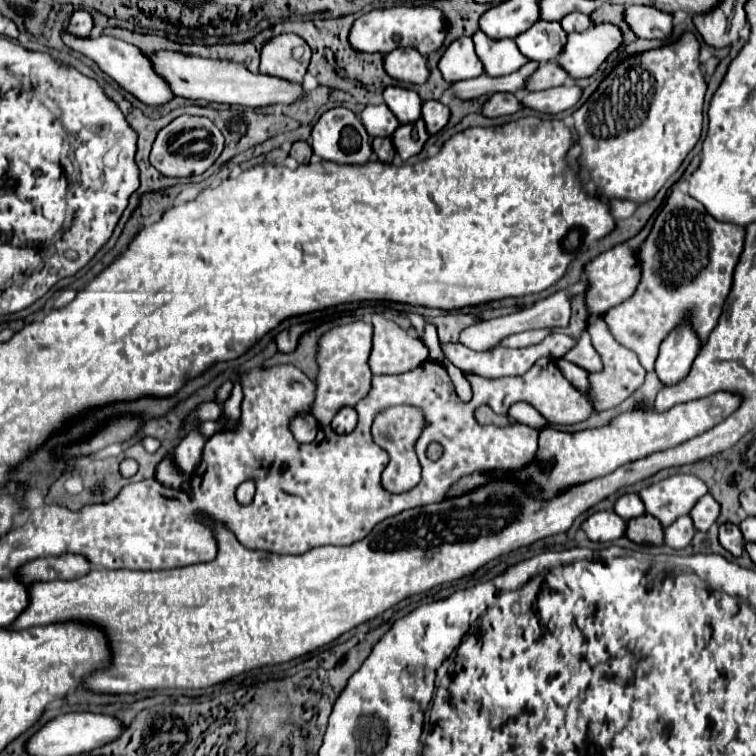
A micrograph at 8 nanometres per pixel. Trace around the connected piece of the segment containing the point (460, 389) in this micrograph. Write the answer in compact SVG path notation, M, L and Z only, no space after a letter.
M450 362L444 363L446 370L453 382L457 395L463 402L469 402L472 398L472 390L470 383L463 373Z

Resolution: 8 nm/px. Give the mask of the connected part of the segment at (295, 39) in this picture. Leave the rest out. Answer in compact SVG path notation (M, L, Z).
M281 34L263 46L259 72L301 84L309 66L309 58L311 50L303 38L297 34Z

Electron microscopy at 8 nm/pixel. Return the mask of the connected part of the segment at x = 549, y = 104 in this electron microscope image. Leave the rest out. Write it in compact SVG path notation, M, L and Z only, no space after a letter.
M565 84L565 86L549 88L543 92L521 92L519 98L525 100L527 108L549 112L549 114L559 114L567 108L573 108L579 102L581 94L583 94L583 88L579 88L577 84L571 84L571 86Z

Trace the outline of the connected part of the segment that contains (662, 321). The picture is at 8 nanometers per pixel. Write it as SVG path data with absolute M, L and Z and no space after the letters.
M677 188L671 192L653 222L651 234L639 246L641 280L637 290L623 304L603 314L613 338L633 350L647 372L653 372L661 342L679 324L695 328L701 346L707 342L731 292L733 268L739 262L745 233L737 224L719 224L687 192Z

